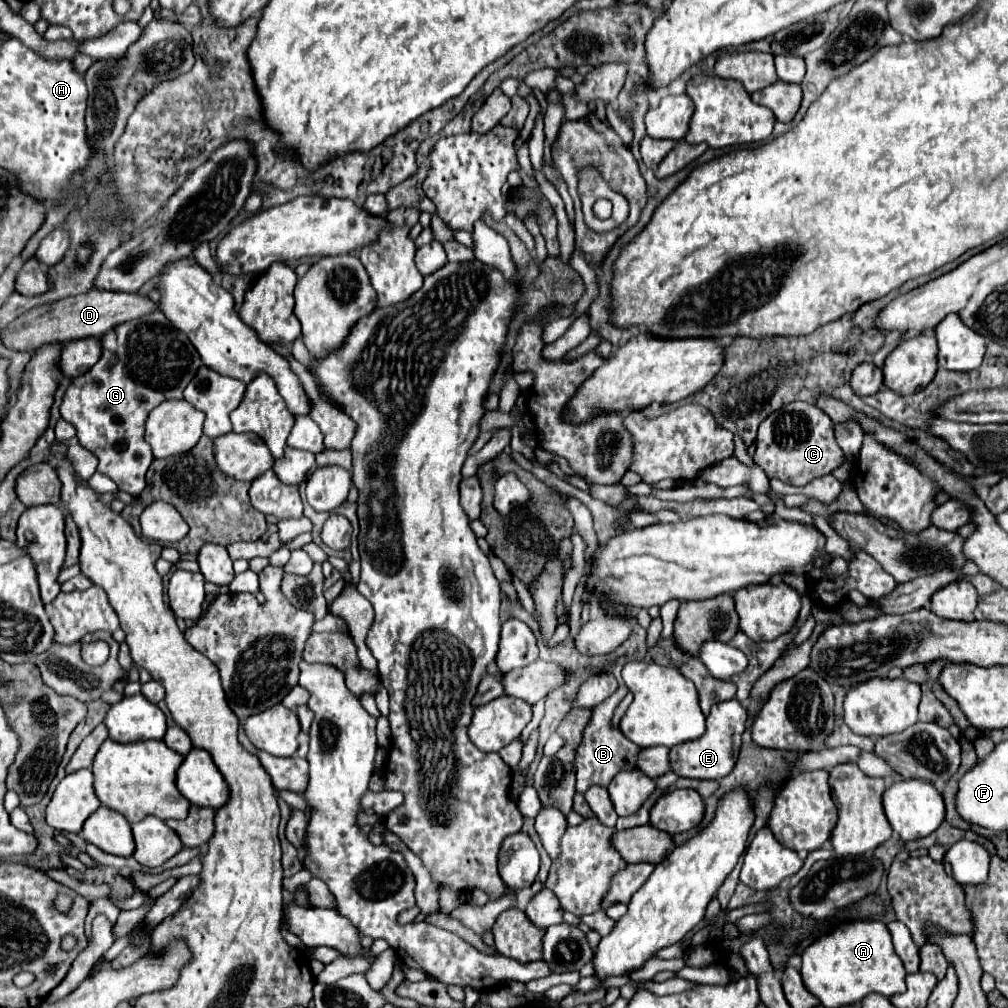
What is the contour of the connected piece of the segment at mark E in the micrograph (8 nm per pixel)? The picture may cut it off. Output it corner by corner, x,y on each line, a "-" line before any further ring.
722,701
716,703
706,717
706,731
702,737
694,741
686,741
680,745
674,745
670,749
670,767
678,777
690,777
690,779
722,779
728,775
738,759
740,741
744,733
744,723
748,719
746,709
736,701

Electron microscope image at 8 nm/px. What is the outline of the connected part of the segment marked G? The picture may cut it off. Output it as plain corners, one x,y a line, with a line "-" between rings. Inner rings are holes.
154,311
142,319
122,323
112,331
104,333
100,361
90,367
90,371
72,381
60,405
62,419
74,425
78,441
98,457
98,471
108,475
120,491
126,491
130,495
140,495
144,491
144,475
154,459
150,445
144,439
144,425
148,413
166,399
182,399
182,391
194,379
200,363
200,355
190,343
190,339
180,329
176,329
162,315
162,311

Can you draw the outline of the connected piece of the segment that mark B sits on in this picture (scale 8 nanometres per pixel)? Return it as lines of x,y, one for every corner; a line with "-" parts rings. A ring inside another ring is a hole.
620,685
618,691
614,695
610,695
604,703
598,703
592,709
592,717
584,729
584,737
582,743
576,751
576,791
584,793
590,785
602,785
608,787
610,779
620,771
620,769
636,769
636,753
640,751
640,747
636,747
634,743
630,743
620,729
612,729
610,721
612,721
612,713
618,707
618,703
624,699
624,695
628,693
626,685

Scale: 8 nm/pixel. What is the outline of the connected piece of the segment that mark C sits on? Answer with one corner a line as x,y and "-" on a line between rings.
788,403
774,411
758,427
754,463
766,471
768,477
778,477
790,485
806,485
816,477
828,475
844,459
842,449
834,441
832,419
812,403

